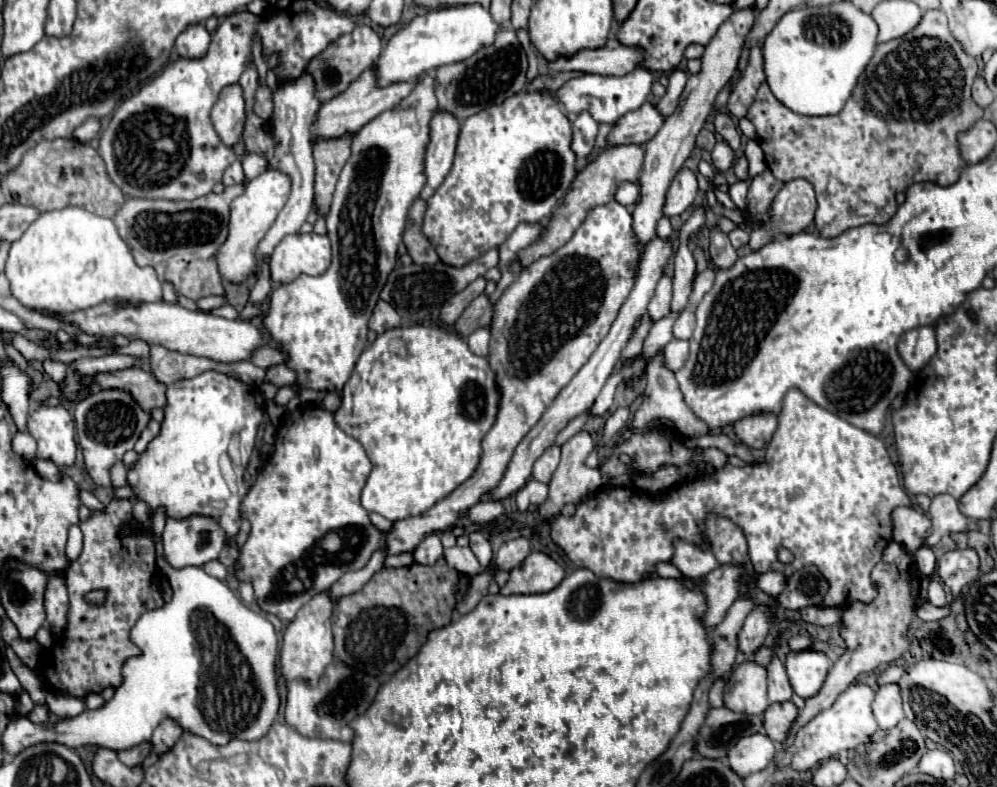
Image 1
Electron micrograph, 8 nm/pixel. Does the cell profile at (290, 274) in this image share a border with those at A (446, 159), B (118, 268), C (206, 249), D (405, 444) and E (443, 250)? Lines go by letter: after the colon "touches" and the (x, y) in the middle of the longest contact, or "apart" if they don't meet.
A: apart
B: apart
C: apart
D: apart
E: apart

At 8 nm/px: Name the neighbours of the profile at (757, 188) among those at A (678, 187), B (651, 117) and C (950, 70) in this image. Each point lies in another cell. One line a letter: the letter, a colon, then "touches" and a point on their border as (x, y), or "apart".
A: apart
B: apart
C: touches (774, 175)

